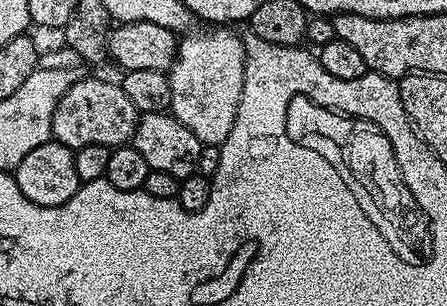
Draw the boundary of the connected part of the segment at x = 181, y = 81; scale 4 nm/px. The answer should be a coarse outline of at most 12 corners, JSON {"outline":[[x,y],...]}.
{"outline":[[225,25],[178,42],[169,111],[202,145],[235,125],[245,40]]}

